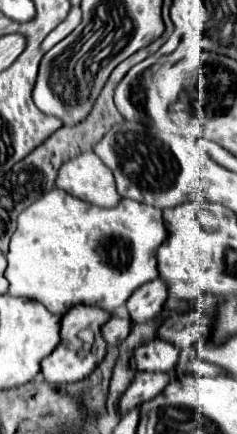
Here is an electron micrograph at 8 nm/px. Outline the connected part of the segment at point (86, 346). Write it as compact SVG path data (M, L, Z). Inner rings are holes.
M76 305L68 313L64 313L62 321L60 321L60 327L62 327L60 343L46 357L46 361L42 361L42 369L40 369L42 377L54 385L84 379L96 367L96 363L100 363L106 355L106 343L102 341L100 325L102 325L102 321L108 321L108 319L110 319L110 315L106 311L102 311L98 307L88 307L88 305Z

